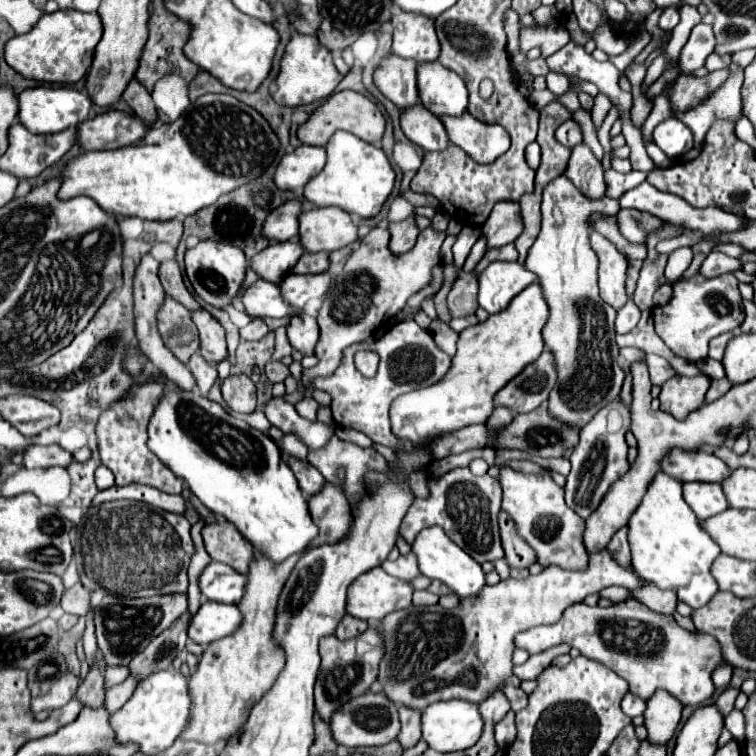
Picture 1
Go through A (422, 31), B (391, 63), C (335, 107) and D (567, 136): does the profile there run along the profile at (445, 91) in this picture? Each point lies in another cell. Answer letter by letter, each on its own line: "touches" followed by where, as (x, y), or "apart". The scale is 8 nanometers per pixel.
A: touches (427, 62)
B: touches (416, 82)
C: apart
D: apart

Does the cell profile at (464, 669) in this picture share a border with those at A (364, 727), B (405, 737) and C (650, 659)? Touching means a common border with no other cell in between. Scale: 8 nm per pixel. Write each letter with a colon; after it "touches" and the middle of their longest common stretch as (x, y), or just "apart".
A: touches (388, 697)
B: touches (409, 707)
C: touches (544, 624)

